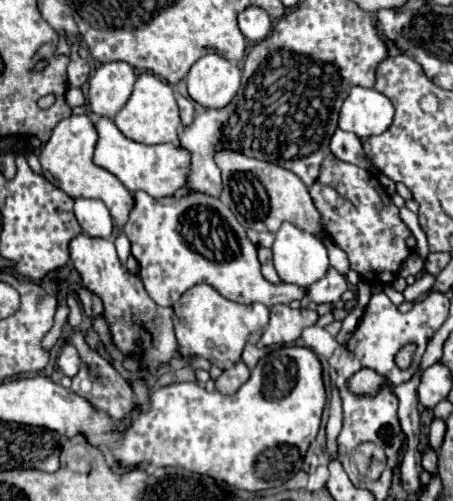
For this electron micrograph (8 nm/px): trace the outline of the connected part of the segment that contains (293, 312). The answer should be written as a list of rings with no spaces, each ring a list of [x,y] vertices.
[[[274,305],[270,313],[270,323],[262,331],[262,345],[288,345],[300,339],[304,327],[318,321],[318,313],[310,309],[290,309],[288,305]]]

